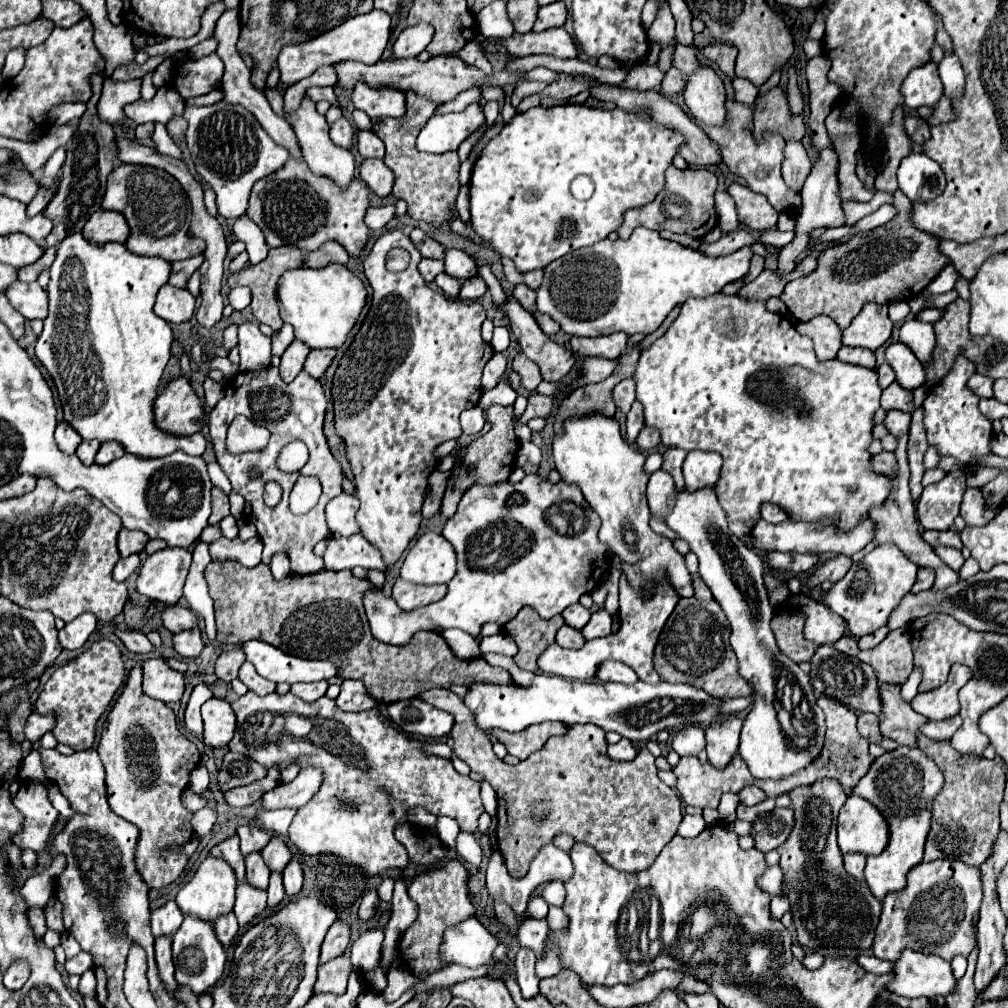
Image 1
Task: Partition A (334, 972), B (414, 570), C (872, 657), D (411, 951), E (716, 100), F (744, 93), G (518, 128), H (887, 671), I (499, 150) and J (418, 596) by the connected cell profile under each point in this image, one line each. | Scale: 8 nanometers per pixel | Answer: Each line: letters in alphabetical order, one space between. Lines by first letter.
A
B
C H
D
E
F
G I
J

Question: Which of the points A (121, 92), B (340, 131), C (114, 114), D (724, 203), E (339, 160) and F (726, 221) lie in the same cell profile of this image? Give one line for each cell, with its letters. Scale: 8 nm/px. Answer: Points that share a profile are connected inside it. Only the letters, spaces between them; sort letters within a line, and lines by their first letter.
A C
B
D F
E

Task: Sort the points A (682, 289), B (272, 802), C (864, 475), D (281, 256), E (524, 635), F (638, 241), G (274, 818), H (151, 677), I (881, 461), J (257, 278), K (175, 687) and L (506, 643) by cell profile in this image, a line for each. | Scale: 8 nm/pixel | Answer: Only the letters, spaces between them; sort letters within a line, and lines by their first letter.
A F
B
C
D J
E
G
H K
I
L

